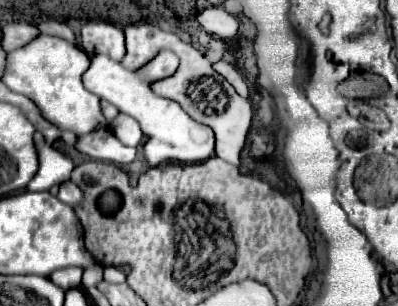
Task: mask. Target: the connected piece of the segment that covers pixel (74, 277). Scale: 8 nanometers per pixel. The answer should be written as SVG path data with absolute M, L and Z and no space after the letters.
M69 266L69 268L55 270L49 278L53 284L61 286L63 290L69 290L69 288L81 288L81 276L83 276L83 268Z

